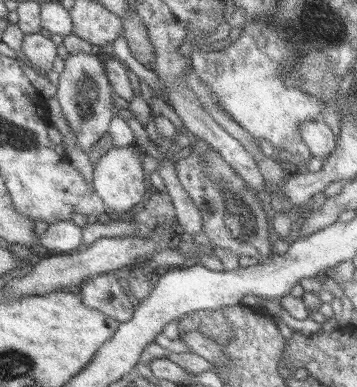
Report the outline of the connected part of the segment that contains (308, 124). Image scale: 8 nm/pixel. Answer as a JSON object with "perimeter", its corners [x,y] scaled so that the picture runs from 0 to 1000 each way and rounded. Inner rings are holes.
{"perimeter":[[[899,307],[849,313],[838,323],[846,364],[863,377],[877,406],[910,413],[944,377],[936,344]]]}

